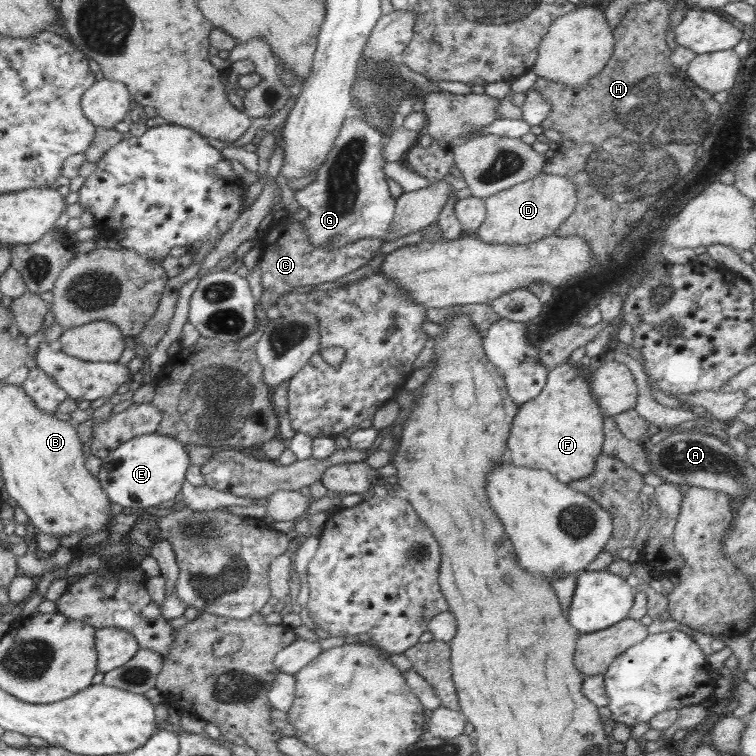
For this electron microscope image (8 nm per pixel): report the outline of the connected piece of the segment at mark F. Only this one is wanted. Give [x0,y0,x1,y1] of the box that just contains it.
[507,362,604,483]

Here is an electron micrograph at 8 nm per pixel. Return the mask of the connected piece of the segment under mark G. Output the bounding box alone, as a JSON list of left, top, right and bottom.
[294,117,395,250]

